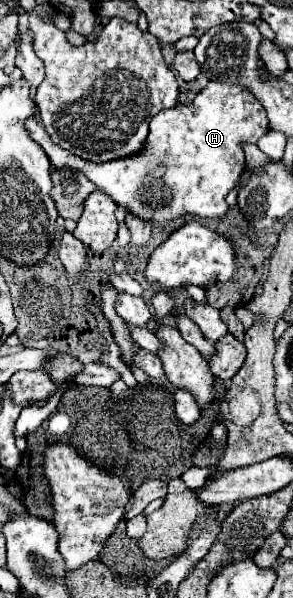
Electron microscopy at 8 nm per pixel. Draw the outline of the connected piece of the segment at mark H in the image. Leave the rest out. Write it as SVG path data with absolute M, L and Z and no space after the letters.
M215 79L197 93L191 105L177 103L173 109L159 111L149 125L143 149L129 157L105 163L87 161L55 145L37 115L27 117L25 127L31 139L43 147L55 169L85 173L117 205L141 221L159 227L179 217L221 219L227 213L225 195L245 171L243 143L255 143L269 131L265 107L245 85L229 85Z

